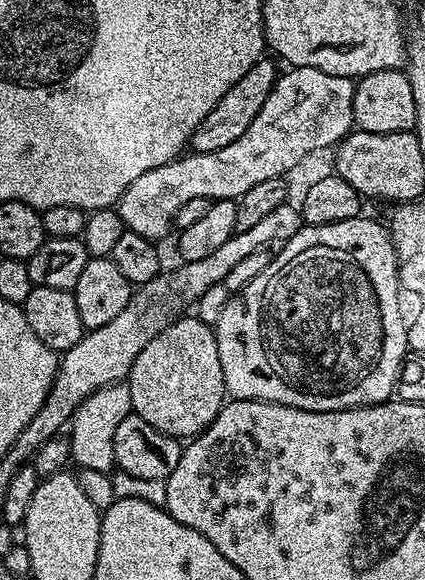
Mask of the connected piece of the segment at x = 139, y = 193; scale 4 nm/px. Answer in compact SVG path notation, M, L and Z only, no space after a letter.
M291 67L284 70L279 78L275 80L273 89L269 93L269 97L265 97L265 105L261 105L261 113L257 113L257 117L253 117L253 125L249 125L249 129L245 129L245 133L241 133L241 137L237 137L237 141L231 142L230 145L225 145L225 149L217 149L213 153L201 153L196 151L194 153L184 154L182 157L161 165L157 169L149 169L149 173L141 173L141 177L137 177L137 181L133 181L133 185L129 185L129 189L125 189L125 193L117 200L117 210L121 221L126 230L137 233L141 237L150 239L152 241L160 241L167 235L167 230L172 230L175 215L187 201L195 197L210 199L212 201L217 199L233 199L238 200L239 196L244 195L249 189L253 189L253 185L261 185L261 181L269 181L270 179L277 179L286 176L286 171L291 171L298 165L302 159L310 157L314 151L323 151L326 147L334 148L338 145L348 134L353 130L355 118L353 117L353 97L355 96L356 80L346 79L345 77L337 77L333 73L321 73L321 69L309 69L308 67Z

